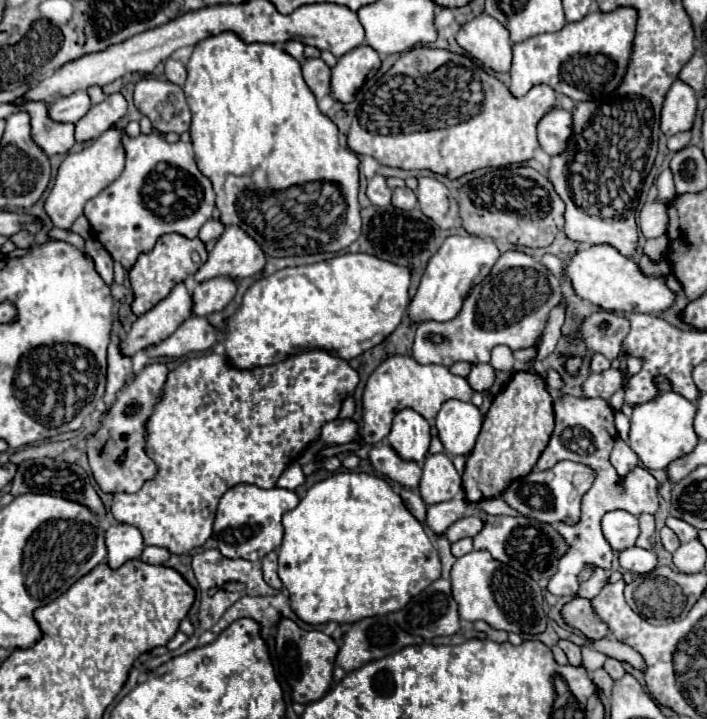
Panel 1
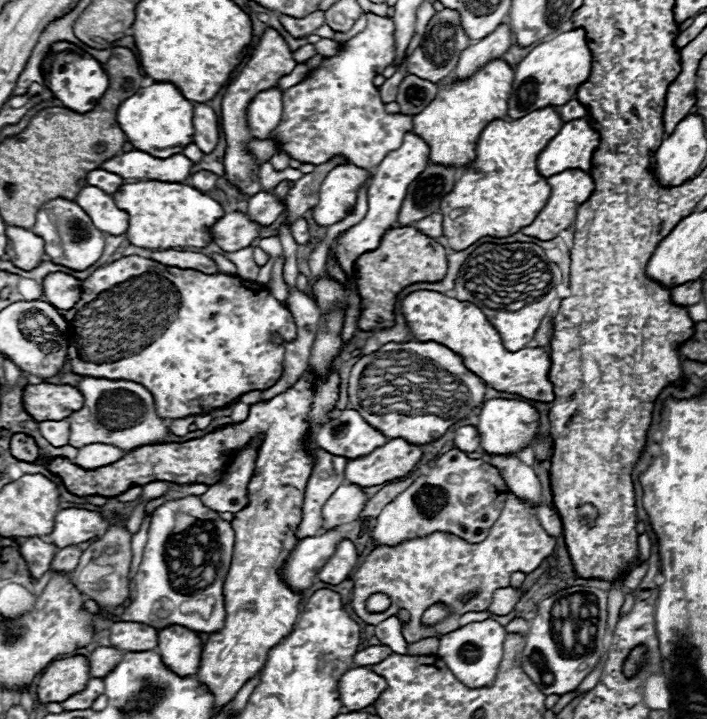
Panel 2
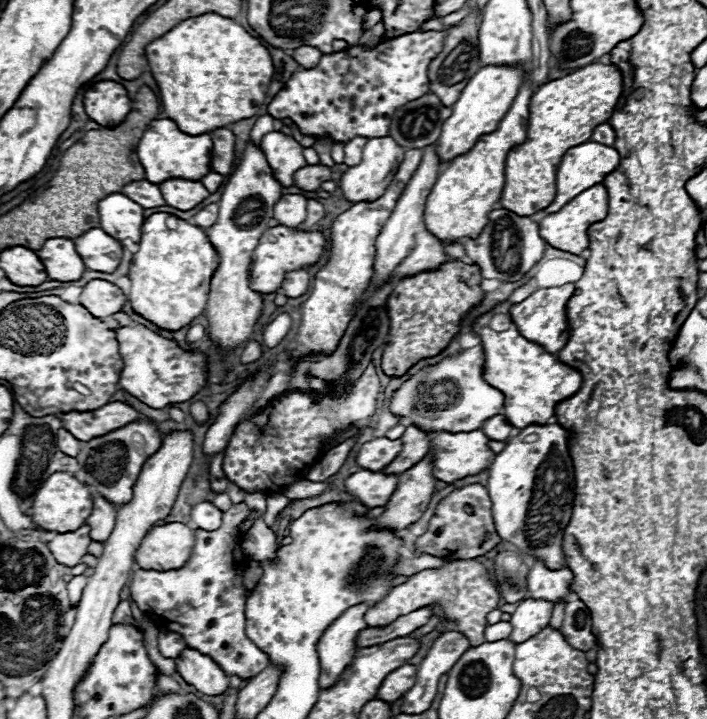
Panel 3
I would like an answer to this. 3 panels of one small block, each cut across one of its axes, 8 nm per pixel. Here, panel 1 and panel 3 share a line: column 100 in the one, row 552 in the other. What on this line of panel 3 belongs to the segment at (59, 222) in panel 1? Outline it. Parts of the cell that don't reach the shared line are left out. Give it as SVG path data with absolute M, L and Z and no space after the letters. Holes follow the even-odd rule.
M180 522L154 526L136 550L136 564L144 570L174 570L184 566L194 546L194 532Z

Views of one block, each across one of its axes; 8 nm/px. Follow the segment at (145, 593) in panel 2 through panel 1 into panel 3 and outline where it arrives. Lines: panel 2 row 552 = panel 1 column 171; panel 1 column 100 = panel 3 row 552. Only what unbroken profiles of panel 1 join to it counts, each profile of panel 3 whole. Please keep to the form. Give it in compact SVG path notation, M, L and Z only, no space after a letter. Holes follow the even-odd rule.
M244 502L232 504L230 510L224 512L224 522L218 530L200 530L196 528L194 534L194 548L192 554L188 558L188 562L182 568L176 570L134 570L132 572L132 580L130 580L130 592L132 598L136 600L138 608L152 616L152 620L170 632L178 632L186 646L192 646L196 650L204 650L204 654L208 654L210 658L216 658L216 662L220 662L220 666L224 666L224 672L228 676L238 676L242 680L248 680L256 674L260 674L268 664L270 664L270 656L266 652L262 652L248 636L246 636L246 614L244 614L244 606L246 606L246 588L242 584L242 572L246 568L248 558L242 552L242 536L238 532L238 524L242 524L250 514L250 508Z

